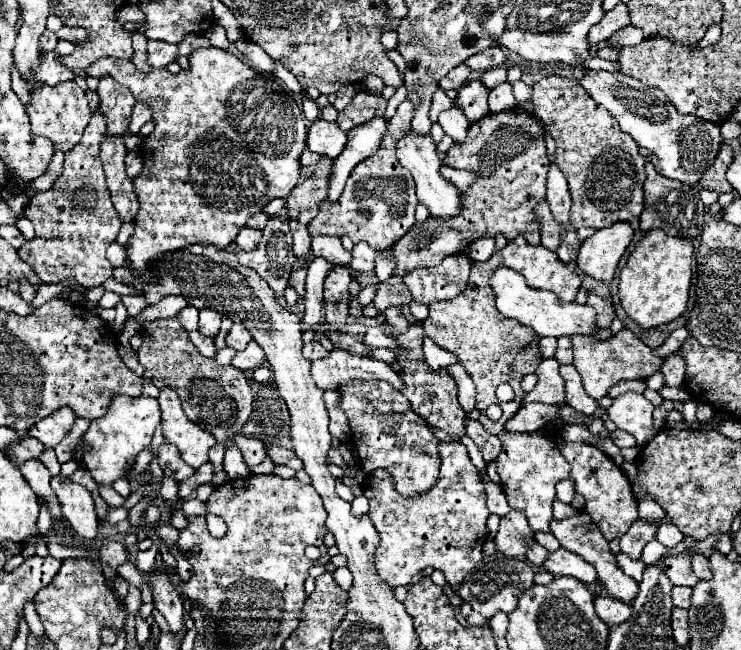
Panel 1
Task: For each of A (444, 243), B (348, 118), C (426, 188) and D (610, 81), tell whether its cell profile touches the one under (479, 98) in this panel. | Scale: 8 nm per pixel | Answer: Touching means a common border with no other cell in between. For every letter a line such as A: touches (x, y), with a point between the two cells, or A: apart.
A: touches (479, 118)
B: apart
C: apart
D: apart

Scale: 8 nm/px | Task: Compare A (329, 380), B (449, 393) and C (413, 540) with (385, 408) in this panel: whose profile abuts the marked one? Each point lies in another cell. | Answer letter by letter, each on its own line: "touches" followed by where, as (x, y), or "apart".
A: touches (369, 380)
B: touches (413, 409)
C: touches (419, 494)

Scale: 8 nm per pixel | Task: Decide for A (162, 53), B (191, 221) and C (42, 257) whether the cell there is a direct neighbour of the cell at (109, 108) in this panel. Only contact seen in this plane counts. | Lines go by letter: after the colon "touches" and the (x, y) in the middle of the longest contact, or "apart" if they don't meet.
A: apart
B: touches (121, 85)
C: touches (105, 120)

